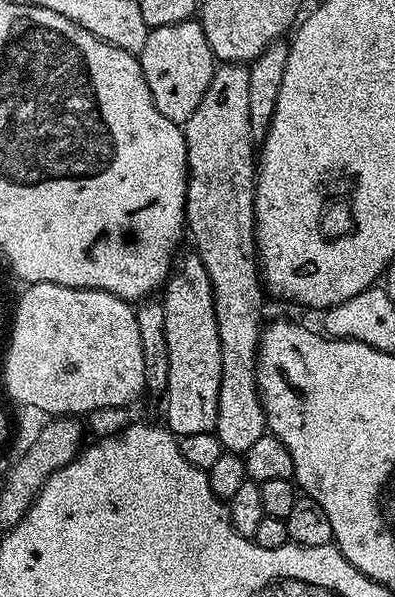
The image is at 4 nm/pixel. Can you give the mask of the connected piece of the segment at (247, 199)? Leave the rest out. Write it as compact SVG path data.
M226 62L218 65L211 76L211 84L207 84L207 92L203 92L203 100L195 112L183 123L185 132L185 143L187 144L187 164L189 165L189 179L187 180L187 192L185 193L185 225L187 227L188 237L193 237L192 249L203 260L203 268L207 268L207 276L211 280L213 289L213 303L215 304L215 320L219 328L219 348L221 349L221 379L219 380L219 408L217 409L217 428L216 436L221 442L222 451L245 455L259 440L267 433L265 424L265 413L261 403L261 393L257 390L257 346L261 343L261 331L263 321L261 322L261 294L263 295L263 283L259 273L259 259L257 257L257 242L254 231L253 216L253 189L257 183L257 158L255 157L255 139L251 132L251 116L248 106L248 85L249 67L245 64L236 62Z

